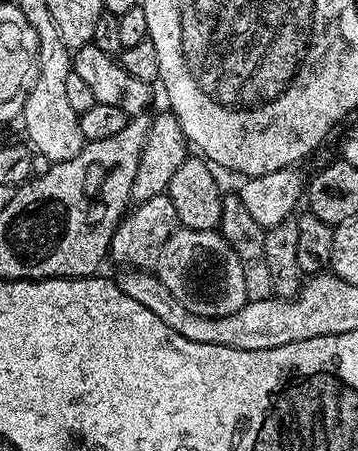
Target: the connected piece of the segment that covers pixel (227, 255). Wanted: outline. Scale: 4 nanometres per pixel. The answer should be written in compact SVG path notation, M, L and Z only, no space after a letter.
M177 228L170 239L166 239L154 272L166 291L170 291L170 295L174 295L174 299L178 299L186 311L194 311L194 315L234 315L234 311L238 311L238 307L249 300L246 295L244 262L234 255L234 247L230 247L230 243L226 243L226 239L216 229L198 231Z

